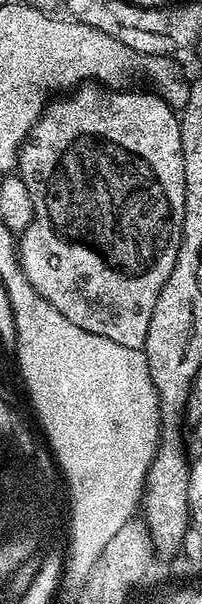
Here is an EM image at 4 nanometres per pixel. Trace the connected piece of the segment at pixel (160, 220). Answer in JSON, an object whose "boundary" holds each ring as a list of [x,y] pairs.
{"boundary":[[[98,82],[78,85],[74,90],[52,99],[43,109],[38,122],[31,127],[23,145],[19,147],[17,157],[17,176],[23,179],[27,187],[27,196],[31,199],[31,221],[27,229],[17,240],[19,265],[25,270],[25,278],[53,306],[53,310],[61,310],[73,326],[81,326],[81,330],[89,330],[89,334],[101,334],[101,338],[109,338],[109,342],[117,342],[117,346],[129,346],[142,349],[145,334],[149,334],[149,318],[153,318],[153,306],[157,306],[157,294],[161,294],[161,286],[173,274],[173,266],[177,262],[177,250],[181,246],[183,233],[183,215],[185,214],[185,166],[181,150],[181,130],[179,116],[160,96],[150,90],[144,92],[119,92],[118,87],[104,86]]]}

